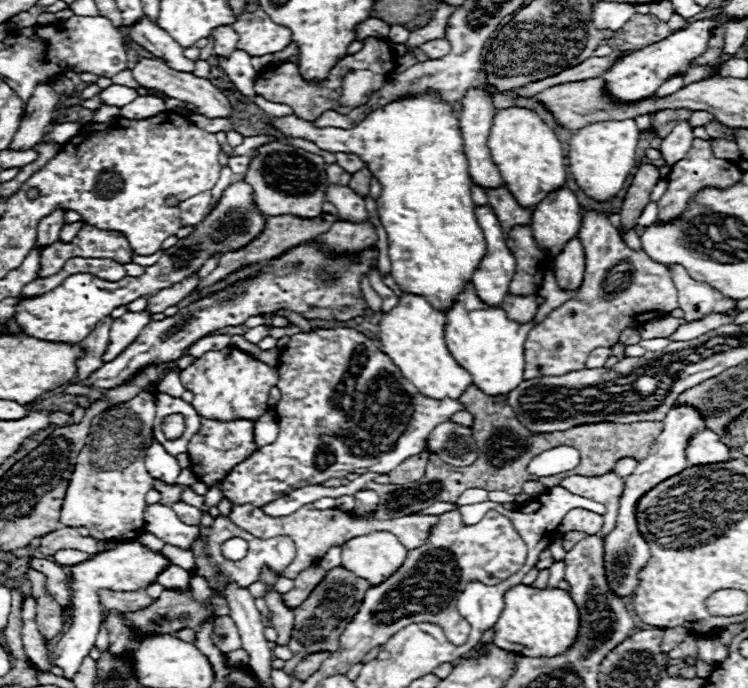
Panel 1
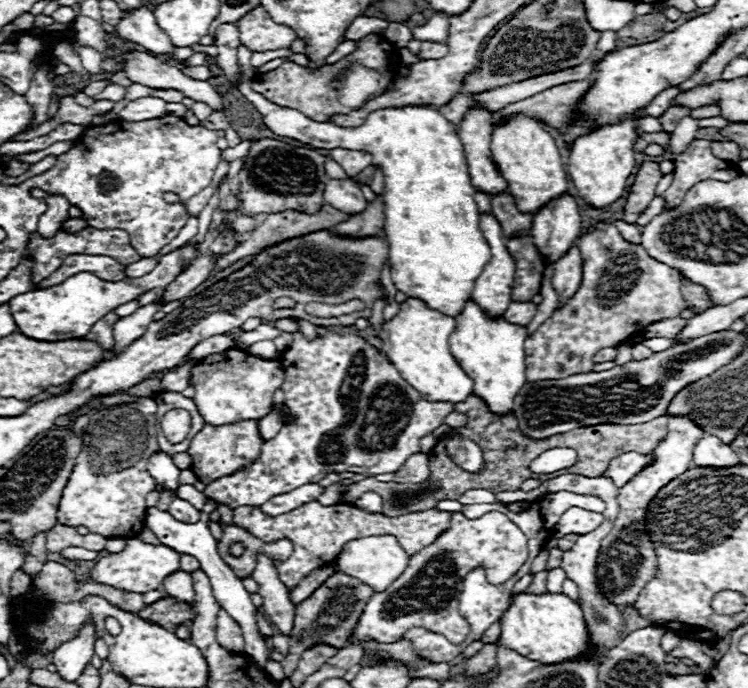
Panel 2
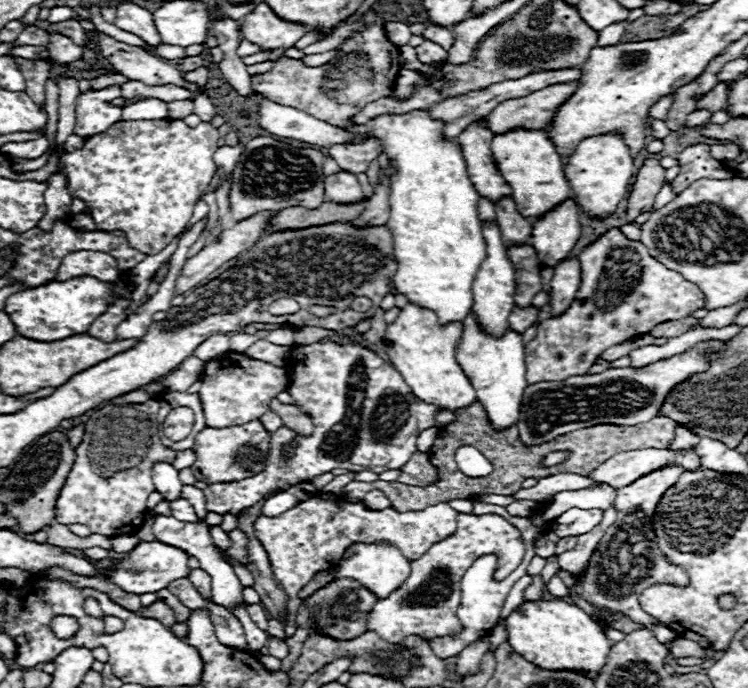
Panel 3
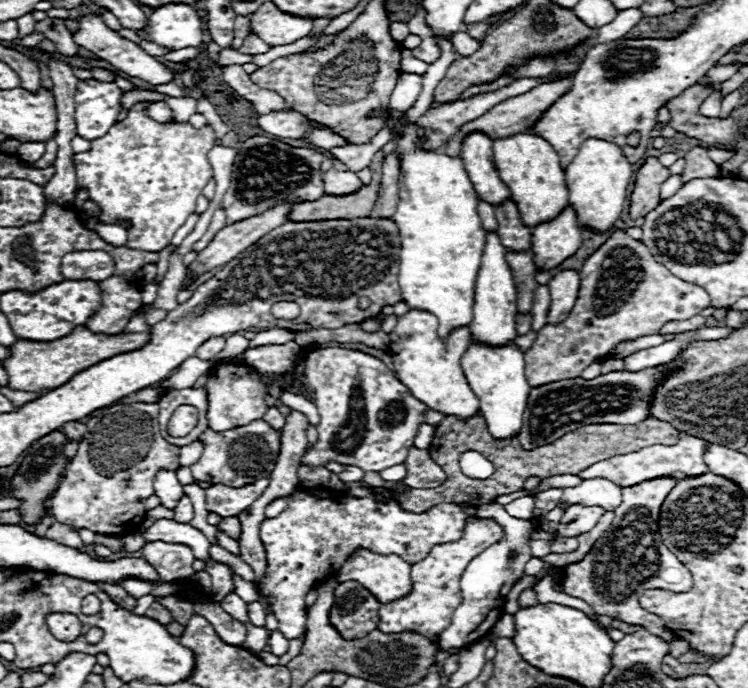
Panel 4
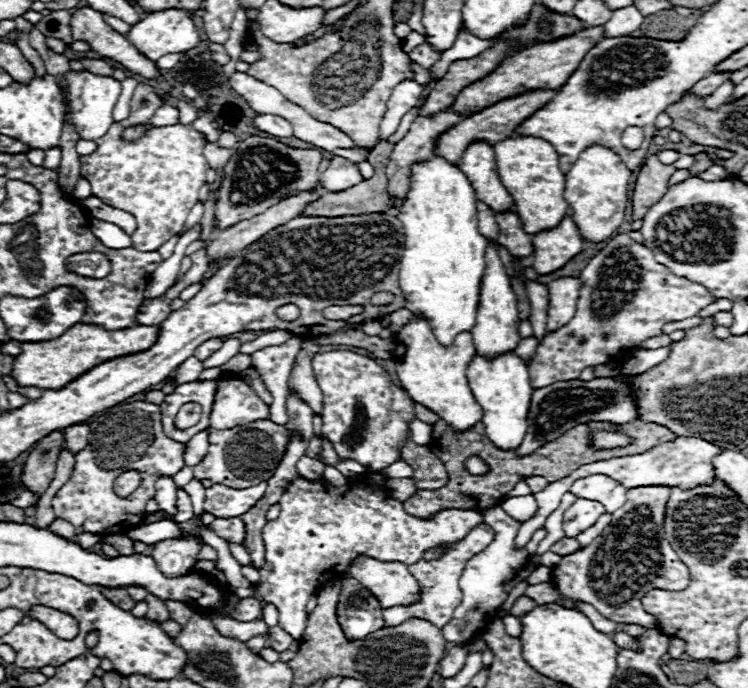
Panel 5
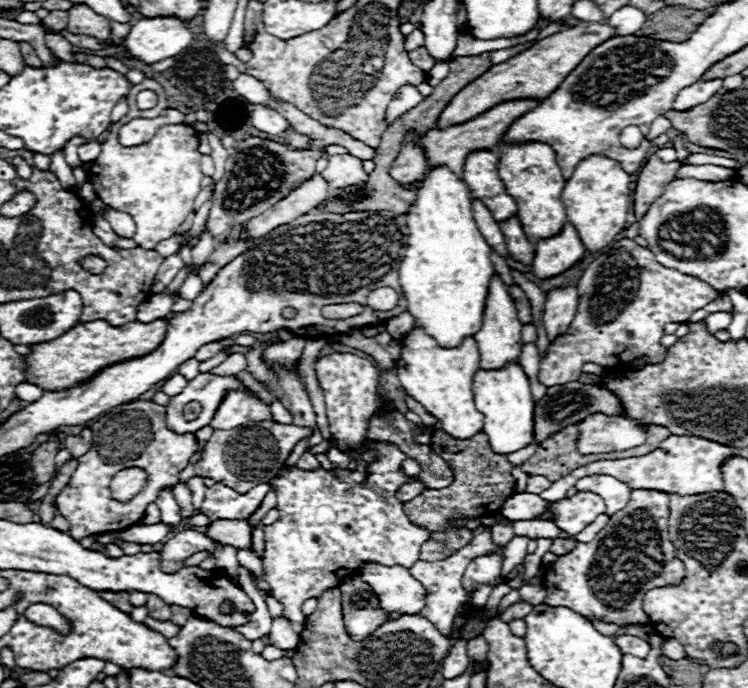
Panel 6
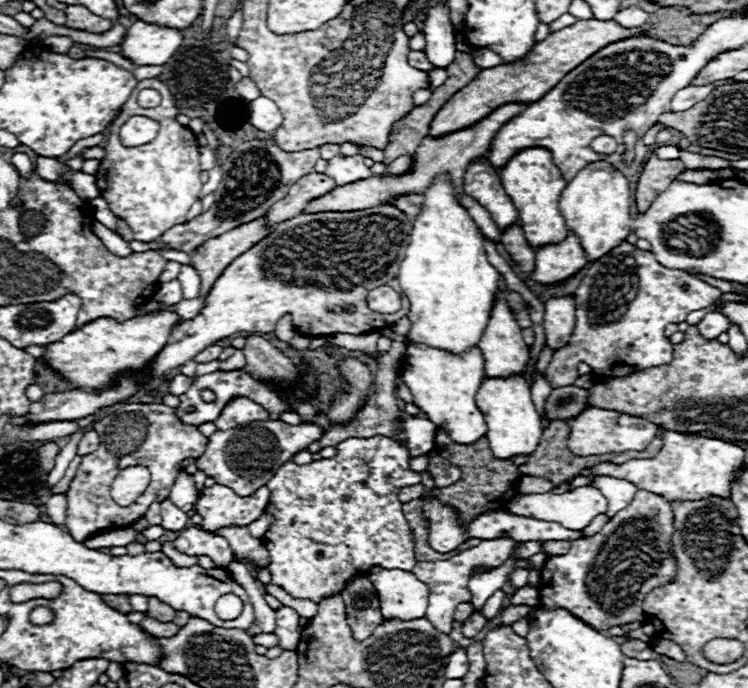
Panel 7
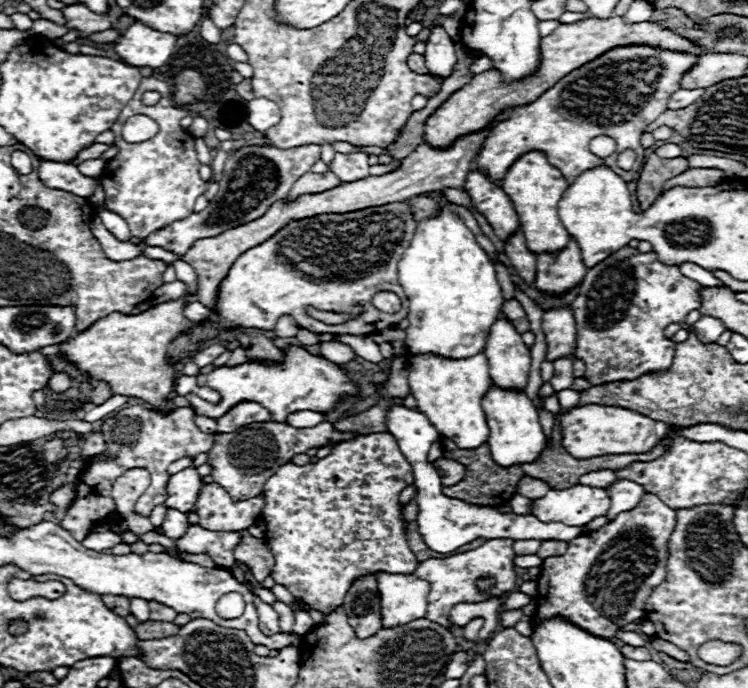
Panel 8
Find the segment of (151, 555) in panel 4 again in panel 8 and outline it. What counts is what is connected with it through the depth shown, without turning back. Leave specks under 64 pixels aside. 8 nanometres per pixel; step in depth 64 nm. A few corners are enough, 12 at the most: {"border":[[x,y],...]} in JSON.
{"border":[[192,524],[178,548],[208,554],[218,566],[236,564],[240,532],[212,532]]}

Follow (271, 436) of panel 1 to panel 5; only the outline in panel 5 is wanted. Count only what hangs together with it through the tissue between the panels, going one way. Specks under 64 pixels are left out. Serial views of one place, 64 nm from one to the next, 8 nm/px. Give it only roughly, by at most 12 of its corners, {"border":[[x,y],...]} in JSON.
{"border":[[300,338],[254,352],[252,366],[274,396],[270,420],[288,424],[286,382]]}

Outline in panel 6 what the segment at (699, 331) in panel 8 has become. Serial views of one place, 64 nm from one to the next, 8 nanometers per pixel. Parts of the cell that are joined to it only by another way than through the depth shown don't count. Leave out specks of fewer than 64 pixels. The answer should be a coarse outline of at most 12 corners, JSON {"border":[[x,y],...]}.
{"border":[[712,312],[704,318],[706,330],[716,334],[732,322],[728,312]]}

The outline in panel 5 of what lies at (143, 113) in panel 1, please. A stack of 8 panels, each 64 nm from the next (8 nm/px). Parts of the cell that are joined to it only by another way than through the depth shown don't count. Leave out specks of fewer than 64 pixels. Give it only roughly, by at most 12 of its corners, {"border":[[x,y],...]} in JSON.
{"border":[[166,104],[150,118],[148,126],[176,124],[178,110]]}

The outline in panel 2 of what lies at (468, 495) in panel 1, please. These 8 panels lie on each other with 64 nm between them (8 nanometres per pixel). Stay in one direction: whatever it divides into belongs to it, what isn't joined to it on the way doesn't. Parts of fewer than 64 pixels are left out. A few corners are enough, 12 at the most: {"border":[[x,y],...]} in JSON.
{"border":[[482,489],[466,491],[459,499],[464,505],[499,502]]}

